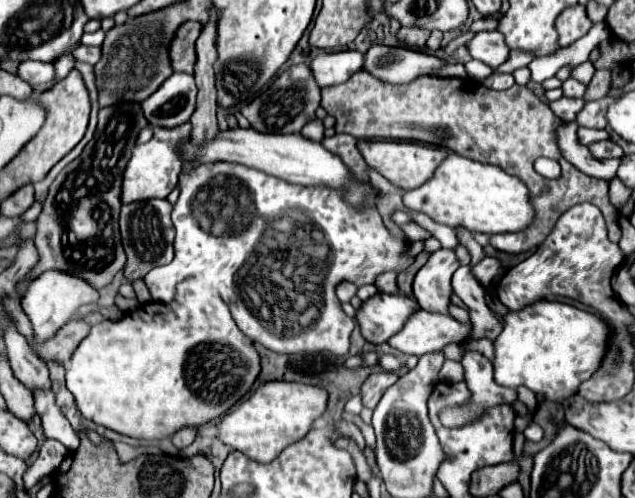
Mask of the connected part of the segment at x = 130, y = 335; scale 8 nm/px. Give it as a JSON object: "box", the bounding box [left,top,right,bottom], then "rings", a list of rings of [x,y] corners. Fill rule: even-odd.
{"box":[66,276,260,440],"rings":[[[192,276],[192,278],[186,278],[184,282],[180,282],[176,286],[176,294],[174,294],[174,300],[168,302],[168,304],[162,304],[162,302],[148,302],[144,304],[140,310],[138,318],[134,318],[134,314],[124,314],[118,322],[112,322],[112,320],[104,320],[100,324],[94,324],[90,328],[90,334],[80,342],[80,346],[76,348],[72,360],[68,362],[66,366],[66,384],[68,384],[68,390],[74,394],[76,398],[76,406],[80,408],[82,416],[86,420],[92,420],[100,426],[106,426],[118,434],[124,434],[124,436],[132,436],[132,438],[140,438],[140,440],[162,440],[162,438],[168,438],[172,436],[174,432],[182,430],[182,428],[198,428],[198,426],[204,426],[216,418],[220,418],[222,414],[226,414],[250,388],[252,384],[256,382],[258,374],[260,374],[260,356],[252,344],[252,340],[248,336],[244,336],[240,332],[240,328],[236,326],[234,318],[230,316],[230,310],[228,310],[228,304],[220,298],[220,294],[208,284],[204,282],[200,276]]]}

